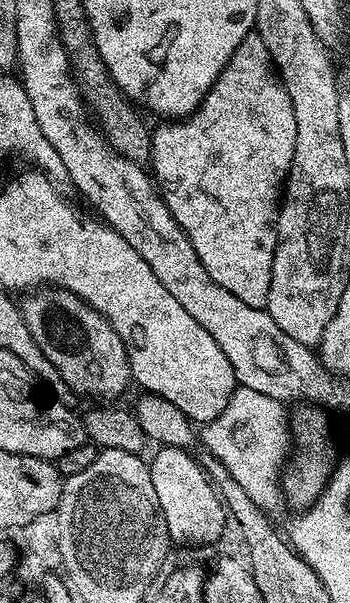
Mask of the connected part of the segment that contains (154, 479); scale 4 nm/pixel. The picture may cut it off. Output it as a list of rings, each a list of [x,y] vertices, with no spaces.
[[[162,445],[156,451],[158,453],[153,458],[148,458],[147,464],[151,483],[155,487],[155,495],[159,499],[161,514],[167,523],[170,542],[174,546],[209,545],[212,541],[219,540],[221,532],[225,529],[225,521],[227,522],[227,510],[221,504],[218,490],[202,469],[200,460],[196,456],[193,458],[189,449],[180,449],[170,445]]]

